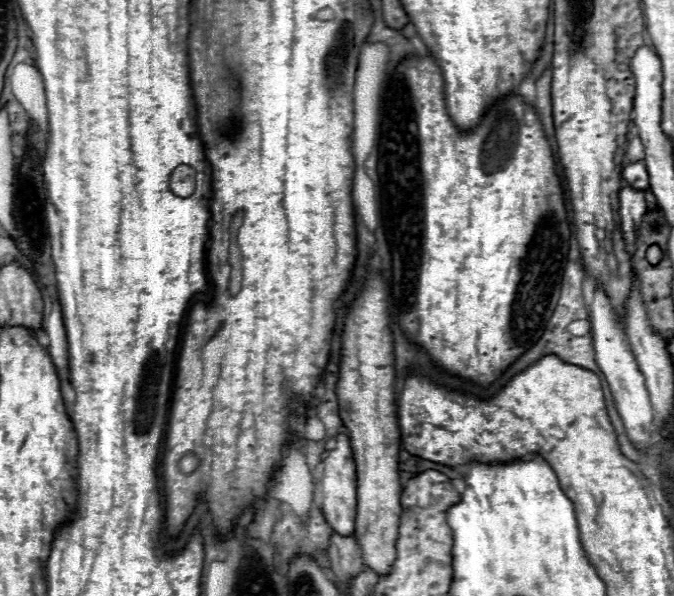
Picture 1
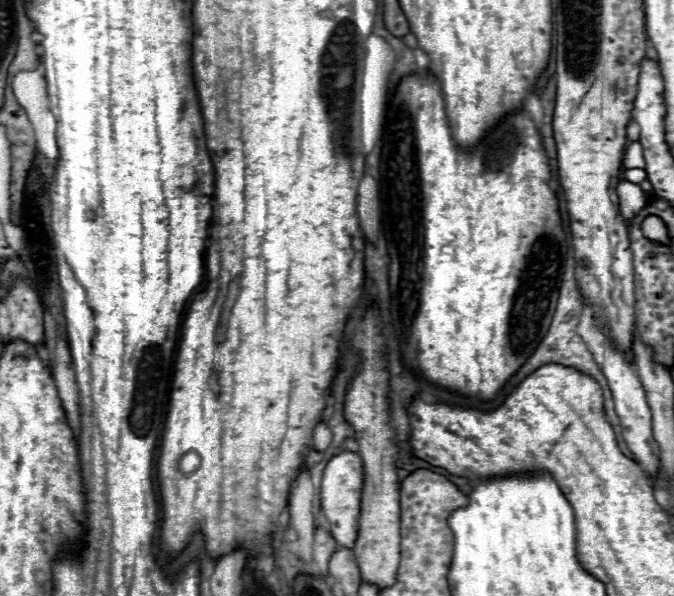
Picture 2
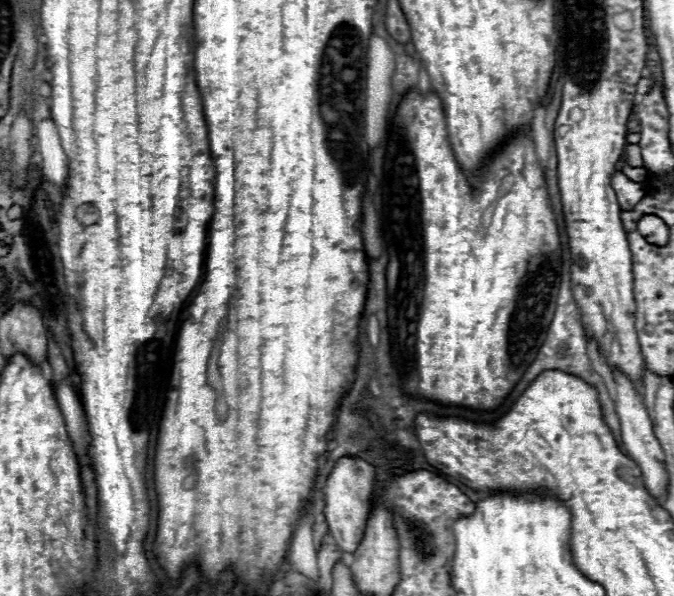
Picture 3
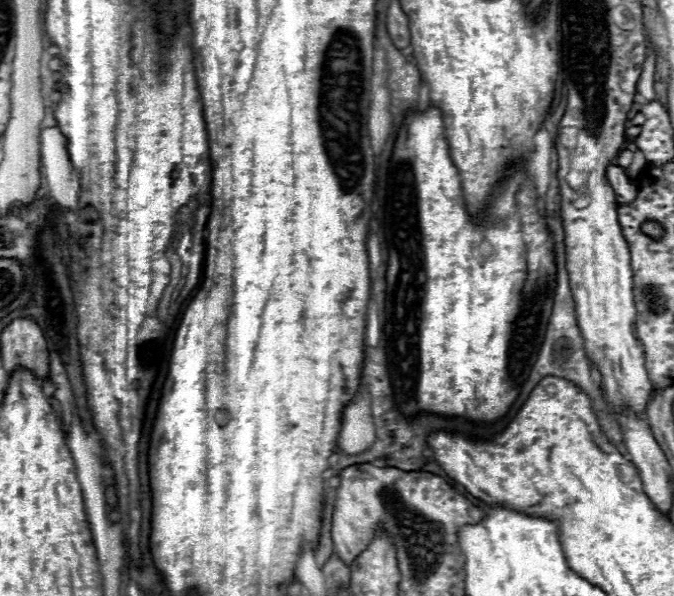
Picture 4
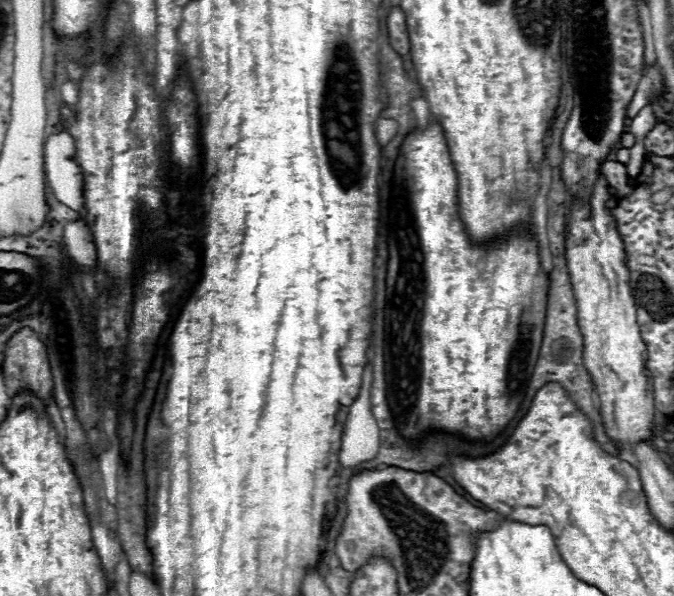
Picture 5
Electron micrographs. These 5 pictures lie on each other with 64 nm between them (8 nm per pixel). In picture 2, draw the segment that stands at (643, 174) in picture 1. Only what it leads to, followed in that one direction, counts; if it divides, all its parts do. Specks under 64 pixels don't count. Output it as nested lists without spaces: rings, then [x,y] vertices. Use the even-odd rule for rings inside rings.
[[[626,168],[622,172],[622,176],[628,180],[628,182],[634,182],[634,184],[642,184],[646,180],[646,172],[642,168]]]

